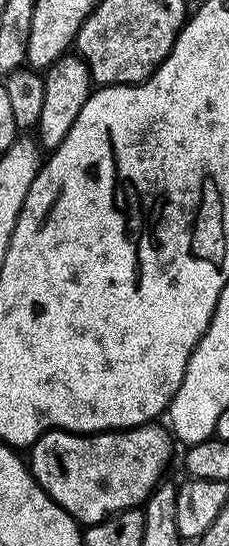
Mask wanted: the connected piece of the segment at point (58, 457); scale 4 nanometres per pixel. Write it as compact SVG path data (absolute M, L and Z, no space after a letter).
M149 422L138 428L121 428L110 432L95 434L77 434L53 430L43 432L30 445L30 467L32 476L46 490L46 494L62 510L69 512L81 526L97 524L127 508L140 508L148 499L157 484L165 479L164 471L168 468L168 459L172 456L173 437L167 427L159 428L159 423Z

